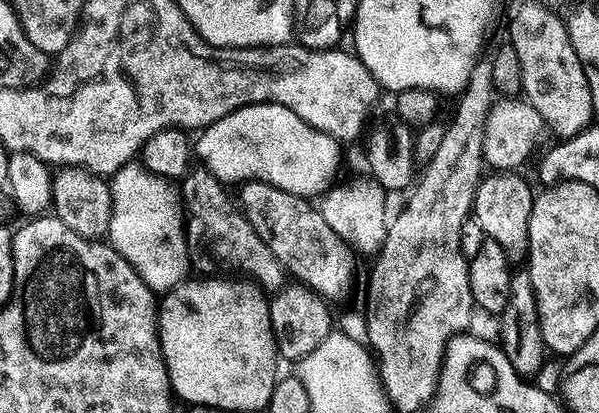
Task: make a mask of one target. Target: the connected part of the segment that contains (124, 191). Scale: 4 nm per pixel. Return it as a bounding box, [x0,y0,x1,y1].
[107,163,191,291]

